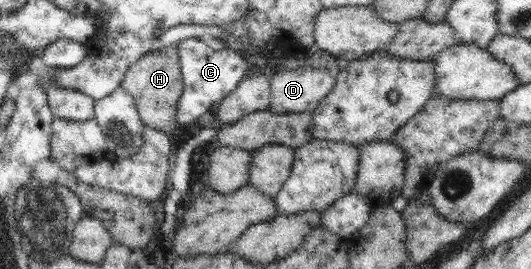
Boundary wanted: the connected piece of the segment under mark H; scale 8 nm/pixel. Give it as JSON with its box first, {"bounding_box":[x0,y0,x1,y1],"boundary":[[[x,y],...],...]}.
{"bounding_box":[121,46,184,130],"boundary":[[[168,46],[144,54],[135,64],[124,73],[121,88],[131,95],[136,110],[145,126],[161,130],[176,128],[176,106],[182,95],[184,84],[179,66],[177,46]]]}

